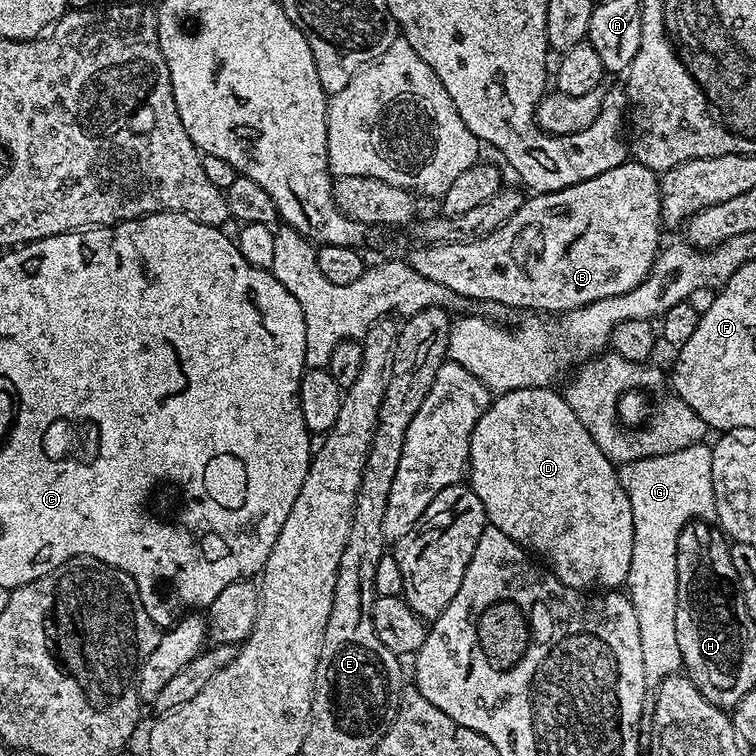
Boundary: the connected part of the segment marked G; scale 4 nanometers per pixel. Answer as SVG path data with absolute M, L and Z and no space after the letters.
M701 442L670 454L638 458L618 468L620 485L626 490L626 498L630 498L630 514L634 514L634 554L630 558L626 595L634 606L634 614L638 614L644 678L652 686L667 676L677 675L682 668L675 638L678 536L692 520L715 521L711 461L711 447Z

